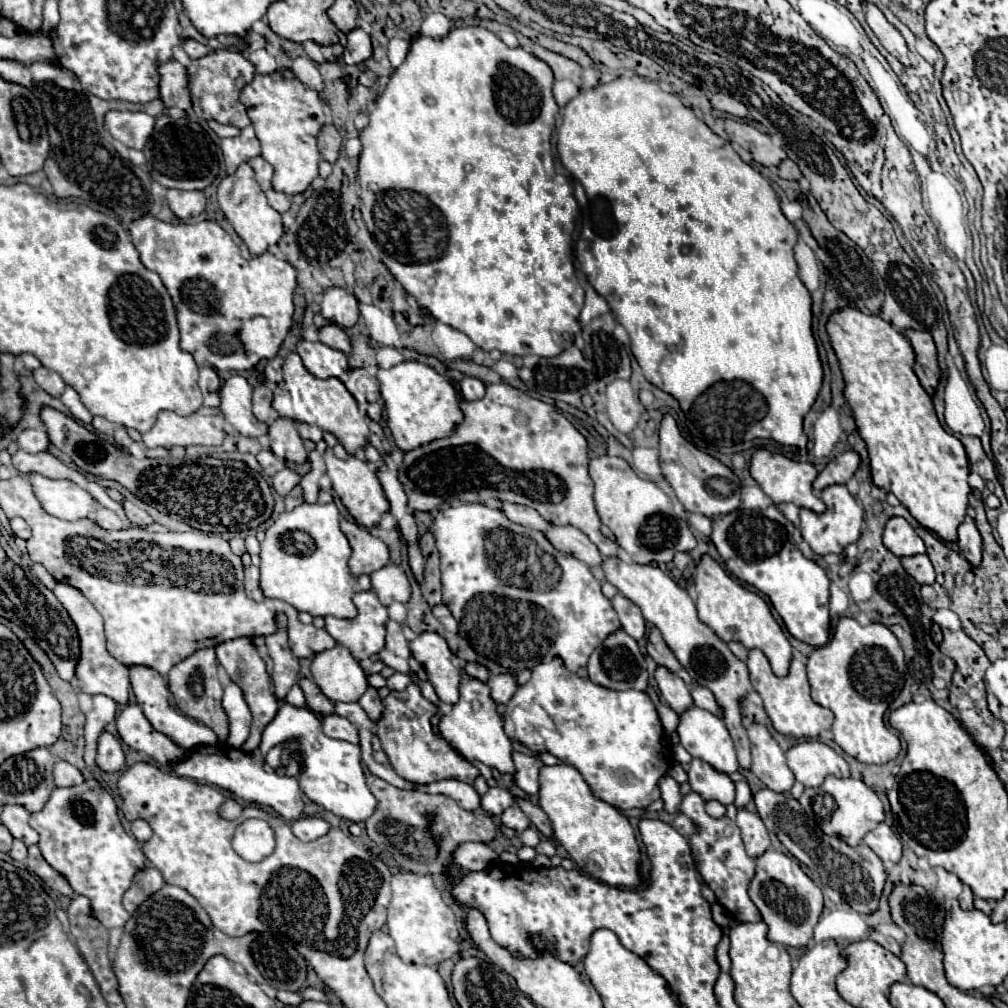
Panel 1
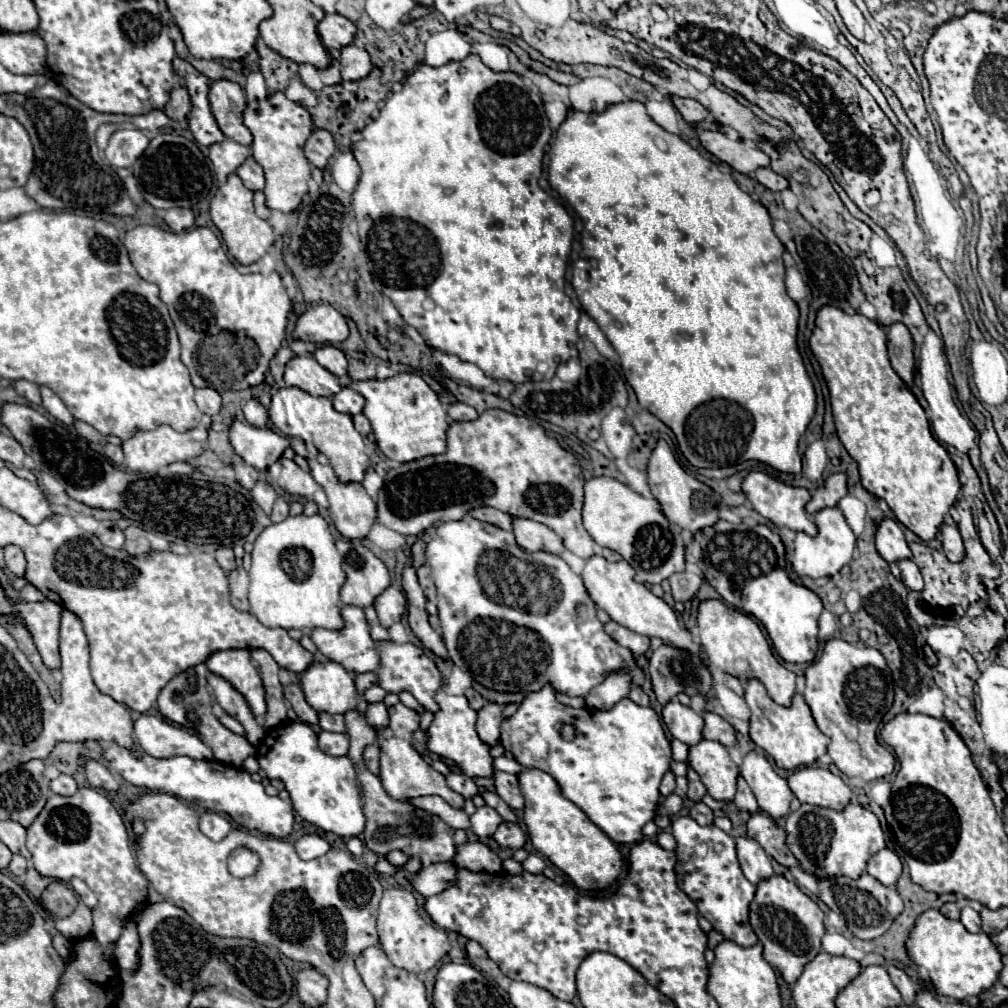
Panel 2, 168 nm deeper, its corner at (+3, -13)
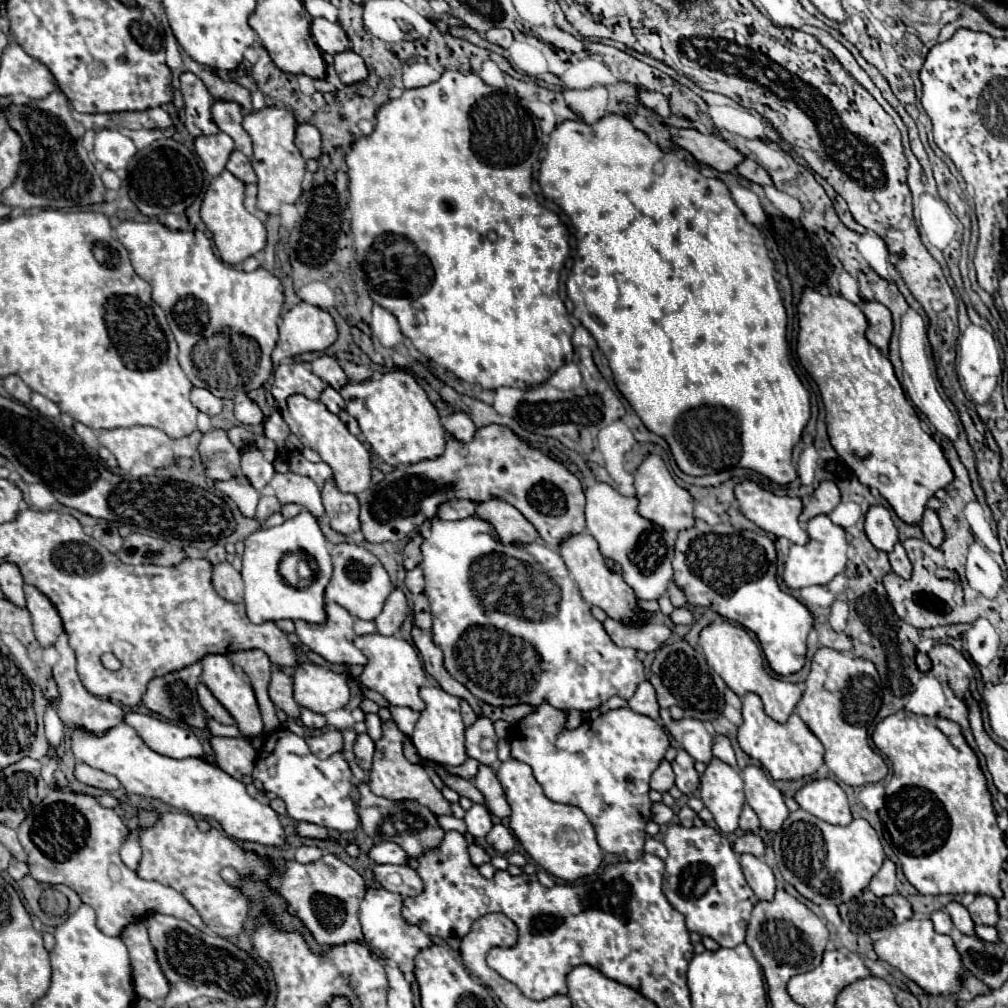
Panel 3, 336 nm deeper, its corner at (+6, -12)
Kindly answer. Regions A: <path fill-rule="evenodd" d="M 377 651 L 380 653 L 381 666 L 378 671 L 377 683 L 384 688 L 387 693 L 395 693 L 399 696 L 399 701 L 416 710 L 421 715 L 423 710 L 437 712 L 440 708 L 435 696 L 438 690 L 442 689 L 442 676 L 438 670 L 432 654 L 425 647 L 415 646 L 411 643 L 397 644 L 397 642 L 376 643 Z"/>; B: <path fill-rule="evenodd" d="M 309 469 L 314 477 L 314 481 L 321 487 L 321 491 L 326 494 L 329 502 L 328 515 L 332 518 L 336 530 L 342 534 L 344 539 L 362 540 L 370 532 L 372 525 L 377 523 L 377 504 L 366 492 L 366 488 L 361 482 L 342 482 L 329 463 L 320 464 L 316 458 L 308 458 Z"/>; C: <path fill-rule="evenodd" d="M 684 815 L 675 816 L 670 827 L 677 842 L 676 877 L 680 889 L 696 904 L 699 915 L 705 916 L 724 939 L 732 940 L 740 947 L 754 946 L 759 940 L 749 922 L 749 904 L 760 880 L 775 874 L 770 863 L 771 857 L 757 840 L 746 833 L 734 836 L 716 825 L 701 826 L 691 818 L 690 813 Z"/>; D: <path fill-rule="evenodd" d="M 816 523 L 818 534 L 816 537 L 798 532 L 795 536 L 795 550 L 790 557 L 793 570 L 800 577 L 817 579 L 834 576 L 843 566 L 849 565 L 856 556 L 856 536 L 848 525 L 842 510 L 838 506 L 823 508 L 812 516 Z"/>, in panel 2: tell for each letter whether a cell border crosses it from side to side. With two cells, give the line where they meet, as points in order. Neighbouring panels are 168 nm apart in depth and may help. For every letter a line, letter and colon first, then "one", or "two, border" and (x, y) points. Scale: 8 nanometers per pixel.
A: two, border (397, 695), (402, 690), (407, 690), (424, 708)
B: one
C: two, border (735, 836), (736, 857), (740, 870), (755, 885)
D: one

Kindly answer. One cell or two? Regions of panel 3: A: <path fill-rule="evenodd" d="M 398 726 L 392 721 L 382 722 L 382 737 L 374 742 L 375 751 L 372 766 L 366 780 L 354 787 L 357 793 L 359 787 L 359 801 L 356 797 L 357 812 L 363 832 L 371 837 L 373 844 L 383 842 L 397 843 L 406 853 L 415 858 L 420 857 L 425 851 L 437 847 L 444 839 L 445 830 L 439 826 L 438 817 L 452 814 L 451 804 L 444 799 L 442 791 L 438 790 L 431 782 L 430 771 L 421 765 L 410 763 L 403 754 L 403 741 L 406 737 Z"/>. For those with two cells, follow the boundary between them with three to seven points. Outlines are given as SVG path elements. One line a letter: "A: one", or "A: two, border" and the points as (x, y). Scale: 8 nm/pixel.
A: two, border (366, 779), (368, 787), (376, 794), (393, 800), (416, 800), (426, 806), (437, 818)

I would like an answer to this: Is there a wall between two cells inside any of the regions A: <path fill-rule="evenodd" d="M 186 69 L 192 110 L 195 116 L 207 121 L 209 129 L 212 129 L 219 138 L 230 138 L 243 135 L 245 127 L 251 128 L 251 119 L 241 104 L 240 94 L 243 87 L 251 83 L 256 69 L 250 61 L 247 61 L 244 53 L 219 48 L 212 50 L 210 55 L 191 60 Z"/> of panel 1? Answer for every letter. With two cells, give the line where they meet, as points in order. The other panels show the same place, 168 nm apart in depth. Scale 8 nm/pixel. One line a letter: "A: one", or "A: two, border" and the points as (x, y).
A: two, border (206, 120), (212, 118), (225, 124), (231, 124), (243, 132)

